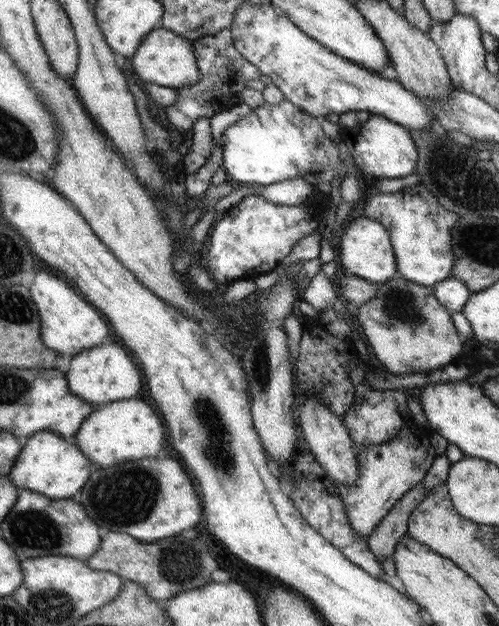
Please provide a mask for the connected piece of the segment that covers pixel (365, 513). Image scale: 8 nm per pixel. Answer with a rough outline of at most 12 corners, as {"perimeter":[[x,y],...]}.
{"perimeter":[[409,422],[362,447],[359,478],[335,485],[368,536],[439,456],[434,431]]}

